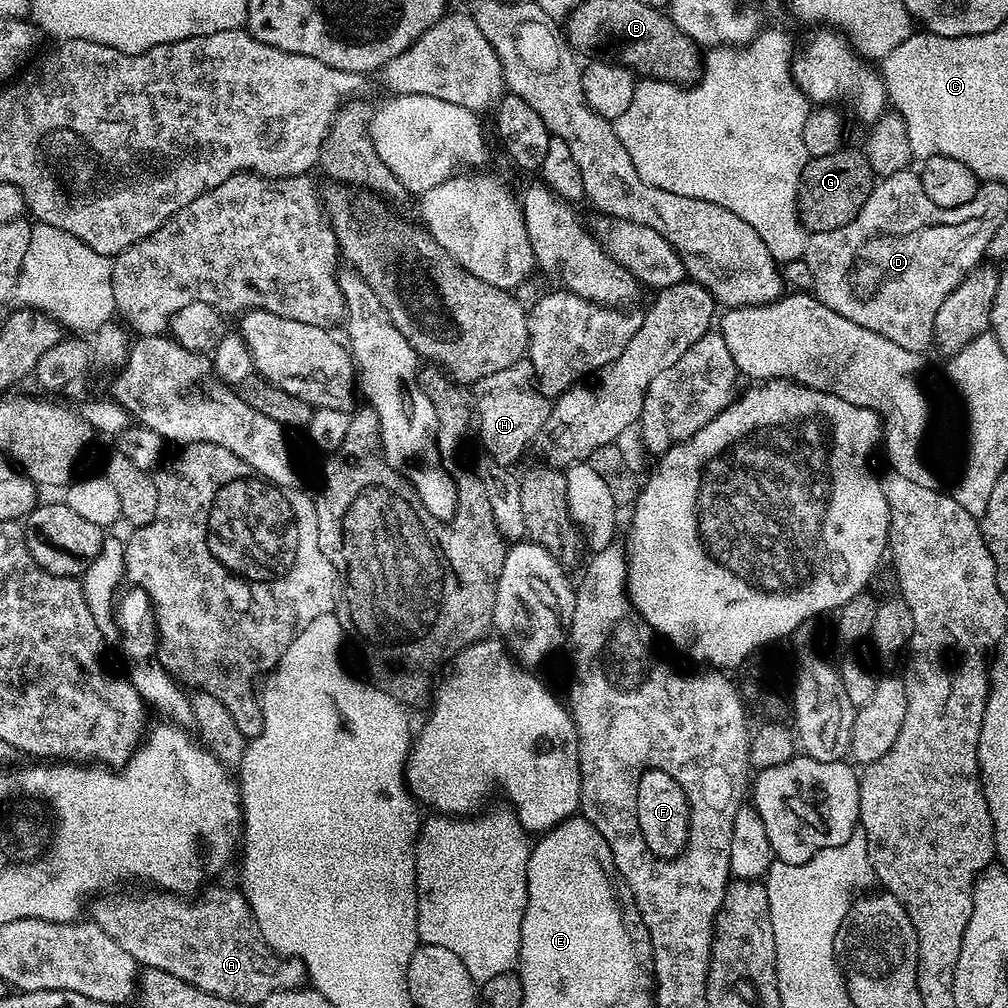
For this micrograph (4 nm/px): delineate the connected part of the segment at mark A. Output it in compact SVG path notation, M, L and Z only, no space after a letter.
M148 890L152 892L144 892L141 896L120 891L97 895L91 901L90 920L103 932L110 934L110 938L114 938L114 942L118 942L118 946L122 946L122 950L126 950L126 954L130 954L137 965L166 970L166 974L174 974L174 978L182 978L182 982L190 982L210 994L237 1000L245 1006L258 1006L278 990L299 988L305 983L304 963L278 956L264 943L260 931L256 929L256 919L252 917L248 899L239 890L212 892L209 896L201 895L192 899L165 894L160 890Z

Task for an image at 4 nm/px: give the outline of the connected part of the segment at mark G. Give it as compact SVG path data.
M840 150L809 159L808 165L802 170L800 179L800 196L796 200L796 210L800 214L809 233L838 230L850 222L866 206L866 198L870 198L878 177L872 171L865 153L858 150Z

